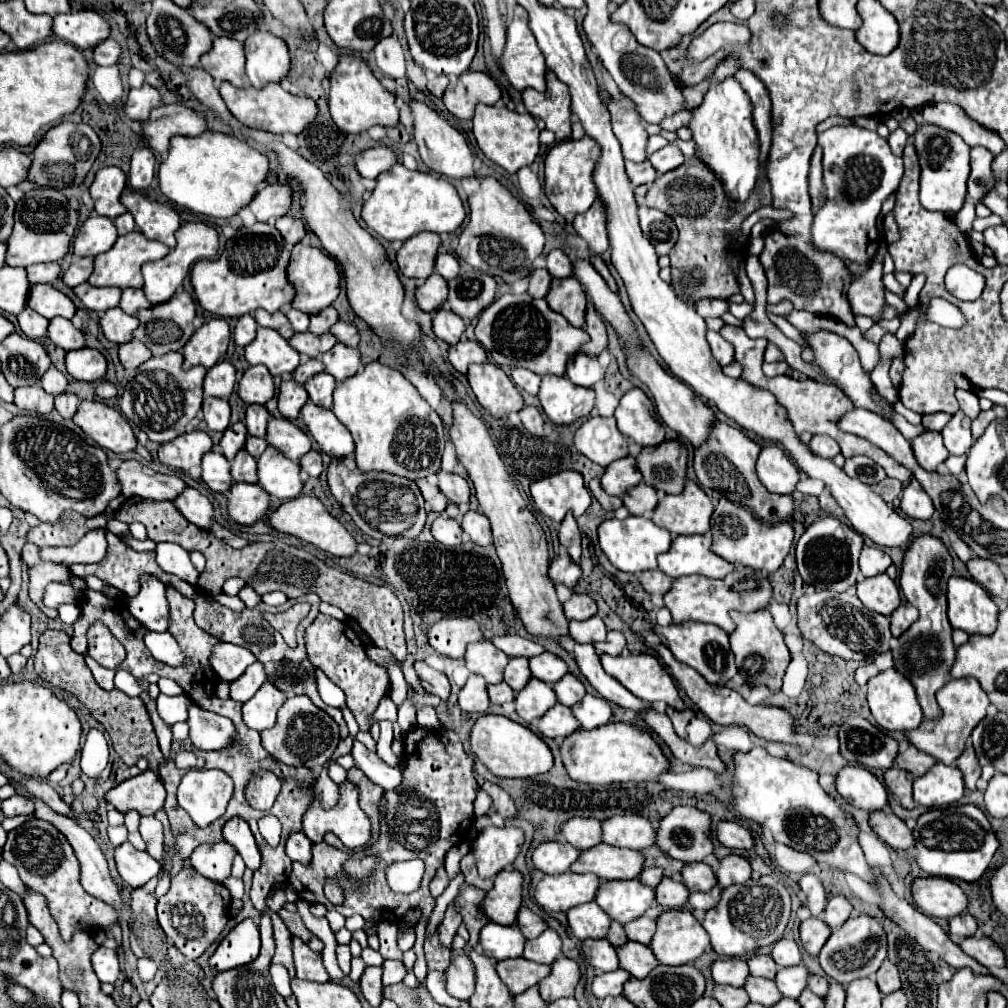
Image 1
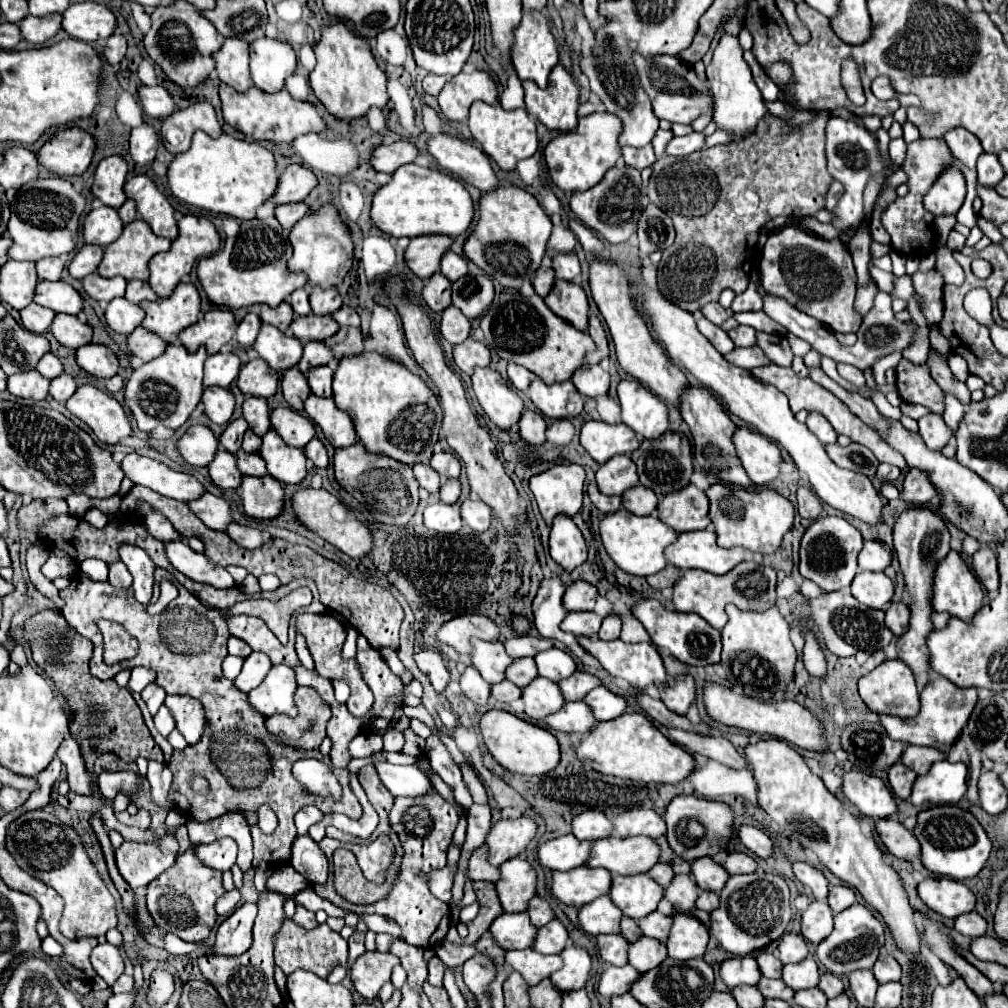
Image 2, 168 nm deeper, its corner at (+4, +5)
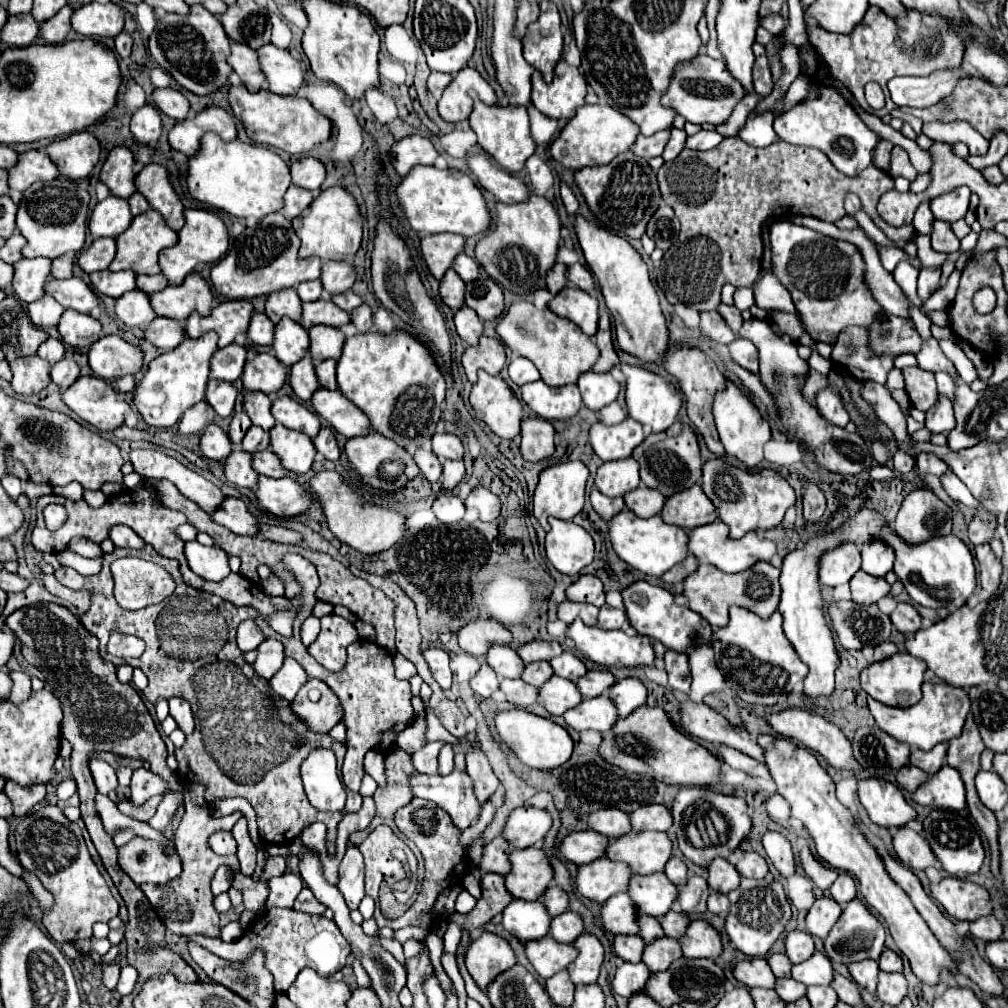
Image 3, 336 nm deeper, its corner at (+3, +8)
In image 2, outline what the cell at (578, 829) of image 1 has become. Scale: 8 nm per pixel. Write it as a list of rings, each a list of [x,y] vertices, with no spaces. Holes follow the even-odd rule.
[[[586,811],[574,817],[572,821],[572,835],[580,841],[596,841],[612,835],[612,823],[606,819],[604,813]]]

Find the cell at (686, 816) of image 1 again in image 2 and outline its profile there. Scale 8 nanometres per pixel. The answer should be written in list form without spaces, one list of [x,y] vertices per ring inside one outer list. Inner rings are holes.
[[[678,795],[670,801],[670,805],[666,807],[666,813],[664,813],[664,819],[666,819],[666,825],[668,825],[668,831],[666,831],[666,839],[668,839],[668,845],[672,847],[672,851],[676,855],[680,855],[684,861],[694,861],[702,855],[714,855],[718,853],[724,845],[726,845],[726,839],[732,835],[732,809],[726,805],[726,803],[718,803],[718,801],[708,801],[708,799],[702,799],[702,797],[694,797],[694,795]],[[682,819],[696,819],[706,831],[704,831],[704,837],[694,845],[694,847],[688,847],[684,845],[682,841],[678,841],[676,837],[676,825],[682,821]]]

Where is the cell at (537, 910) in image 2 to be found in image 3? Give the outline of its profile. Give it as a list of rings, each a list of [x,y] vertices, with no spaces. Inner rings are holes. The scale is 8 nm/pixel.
[[[551,886],[551,888],[541,896],[541,900],[543,900],[543,904],[547,906],[547,912],[549,912],[551,916],[563,914],[563,912],[567,910],[567,906],[569,906],[569,896],[567,896],[567,892],[565,892],[563,888],[559,888],[559,886]]]

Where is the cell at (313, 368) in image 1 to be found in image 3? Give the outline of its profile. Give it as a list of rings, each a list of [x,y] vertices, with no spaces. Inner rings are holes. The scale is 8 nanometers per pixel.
[[[319,324],[309,330],[309,336],[311,336],[309,354],[315,364],[319,364],[327,358],[339,360],[341,350],[343,350],[343,342],[345,342],[345,334],[339,328]]]

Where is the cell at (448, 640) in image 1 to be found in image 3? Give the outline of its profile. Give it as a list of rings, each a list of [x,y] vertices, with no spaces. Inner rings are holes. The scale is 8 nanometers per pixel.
[[[477,618],[469,622],[457,632],[457,638],[459,646],[471,656],[485,656],[493,644],[509,646],[513,640],[511,632],[503,624],[489,618]]]

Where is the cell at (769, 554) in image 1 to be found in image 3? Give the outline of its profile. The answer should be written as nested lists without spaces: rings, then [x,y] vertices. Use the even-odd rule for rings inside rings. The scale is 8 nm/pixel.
[[[725,456],[711,458],[703,464],[703,492],[715,504],[719,518],[729,526],[731,538],[741,538],[749,530],[769,530],[779,526],[785,510],[795,504],[795,492],[785,478],[775,470],[747,470],[737,464],[729,464]]]

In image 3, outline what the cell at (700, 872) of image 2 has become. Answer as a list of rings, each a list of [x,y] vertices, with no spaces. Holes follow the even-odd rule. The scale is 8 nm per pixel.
[[[715,858],[711,862],[711,866],[707,868],[709,870],[709,876],[707,876],[707,882],[713,890],[719,890],[723,894],[729,894],[731,890],[735,890],[741,882],[741,876],[739,872],[735,870],[733,864],[729,864],[727,860],[723,858]]]

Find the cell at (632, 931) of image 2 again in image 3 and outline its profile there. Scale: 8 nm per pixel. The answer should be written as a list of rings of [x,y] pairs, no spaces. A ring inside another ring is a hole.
[[[645,914],[639,916],[639,926],[641,926],[639,936],[641,936],[647,944],[651,944],[655,938],[663,938],[663,936],[665,936],[659,920],[653,918],[653,916],[645,916]]]

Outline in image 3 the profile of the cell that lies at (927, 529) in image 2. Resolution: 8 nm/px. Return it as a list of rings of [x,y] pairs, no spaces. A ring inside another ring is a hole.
[[[917,488],[909,492],[895,520],[895,532],[907,542],[921,542],[931,536],[951,532],[951,508],[933,490]]]

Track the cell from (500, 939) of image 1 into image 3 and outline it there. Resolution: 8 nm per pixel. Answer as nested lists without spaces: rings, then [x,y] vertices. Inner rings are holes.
[[[513,900],[503,910],[503,928],[521,942],[529,942],[549,932],[551,916],[539,900]]]

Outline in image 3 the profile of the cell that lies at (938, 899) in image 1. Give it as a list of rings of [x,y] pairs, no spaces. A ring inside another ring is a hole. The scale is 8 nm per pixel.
[[[947,876],[939,884],[931,884],[931,894],[955,920],[973,922],[993,910],[989,892],[969,880]]]

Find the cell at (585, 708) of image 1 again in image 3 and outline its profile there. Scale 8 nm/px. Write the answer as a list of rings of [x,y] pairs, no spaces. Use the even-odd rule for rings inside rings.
[[[625,678],[609,690],[609,698],[615,700],[615,706],[619,706],[619,716],[625,718],[639,706],[647,704],[647,688],[637,678]]]

